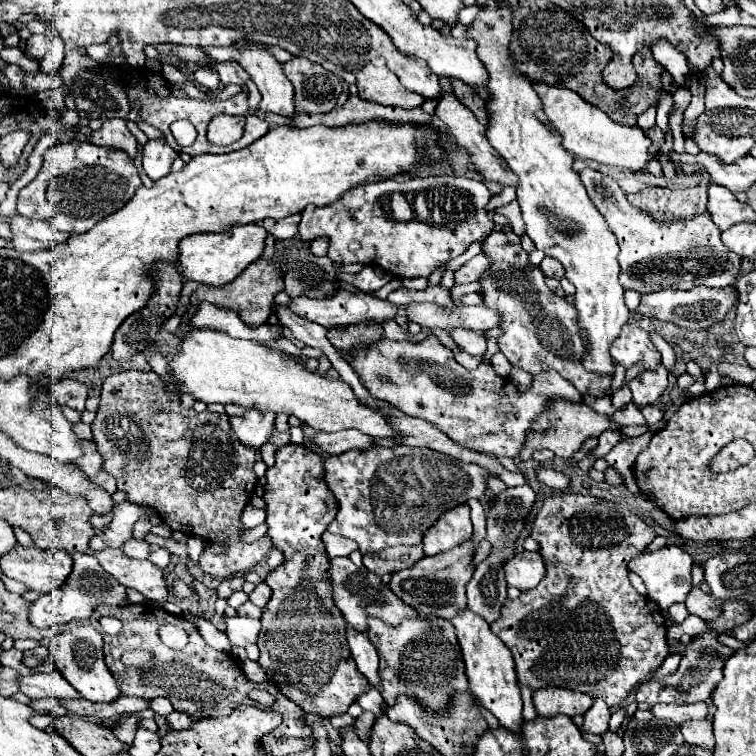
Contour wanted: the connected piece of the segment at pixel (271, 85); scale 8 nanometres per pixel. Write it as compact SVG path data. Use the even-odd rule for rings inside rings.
M251 43L243 49L237 51L235 45L229 45L229 47L205 47L203 49L211 59L215 61L229 61L229 59L235 59L243 65L243 69L249 73L251 81L257 85L259 93L261 93L261 103L259 103L259 109L261 111L271 111L271 113L277 113L277 115L287 115L287 117L295 117L297 111L295 111L295 89L291 85L291 81L283 75L283 69L281 69L281 63L275 61L273 55L269 55L261 45L257 43Z

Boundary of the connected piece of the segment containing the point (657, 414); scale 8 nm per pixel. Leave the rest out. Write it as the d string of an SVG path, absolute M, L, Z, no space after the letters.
M647 405L641 413L643 413L643 417L647 419L649 425L653 425L653 423L657 423L657 421L663 419L663 411L657 405Z

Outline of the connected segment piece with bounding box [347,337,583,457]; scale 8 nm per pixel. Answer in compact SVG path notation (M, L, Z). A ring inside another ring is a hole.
M427 337L427 355L425 351L419 355L421 357L415 361L409 357L403 361L403 341L383 339L373 343L369 351L349 355L347 361L359 373L361 383L365 383L373 397L389 401L411 417L429 421L449 439L473 451L517 457L533 431L533 421L549 409L551 401L567 399L573 403L583 403L583 395L575 391L573 383L555 371L533 375L531 385L521 391L511 379L499 377L489 363L481 363L473 371L461 367L453 359L453 353L443 347L437 337ZM415 363L419 377L415 377ZM383 377L387 381L383 381Z

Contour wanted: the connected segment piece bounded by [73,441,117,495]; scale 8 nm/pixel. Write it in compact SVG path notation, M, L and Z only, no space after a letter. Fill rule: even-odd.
M81 441L81 451L83 451L83 457L75 459L73 465L79 467L89 481L93 481L95 485L107 489L113 495L117 491L115 479L111 475L107 475L107 473L101 471L101 455L97 453L95 443L93 441Z

